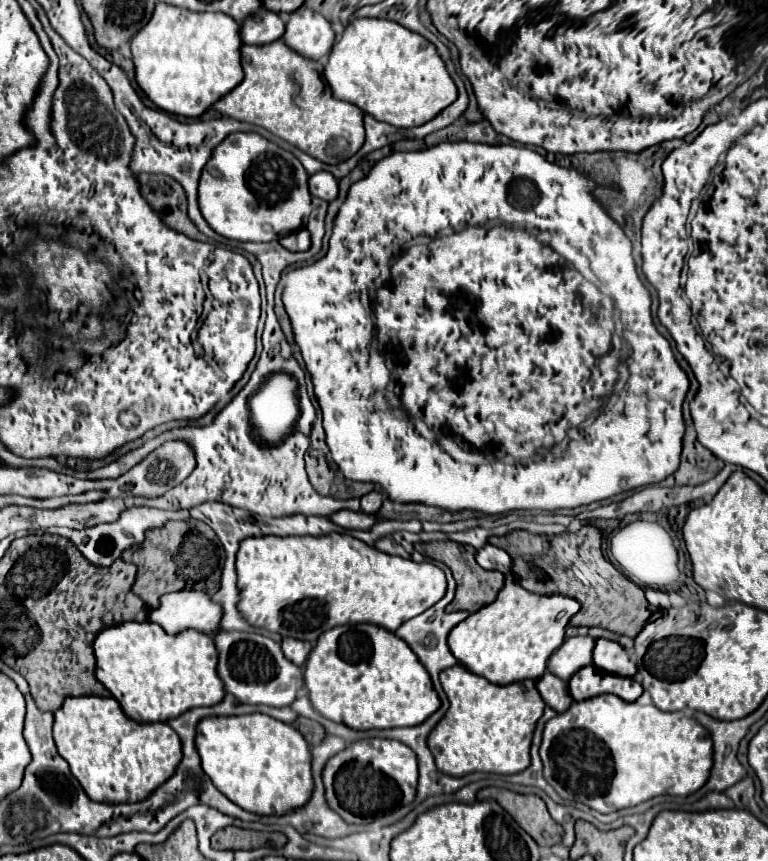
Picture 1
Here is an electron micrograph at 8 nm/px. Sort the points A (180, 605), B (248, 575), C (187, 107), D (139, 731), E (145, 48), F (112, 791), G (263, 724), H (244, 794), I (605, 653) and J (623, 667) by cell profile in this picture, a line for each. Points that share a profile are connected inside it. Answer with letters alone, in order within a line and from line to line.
A
B
C E
D F
G H
I J

